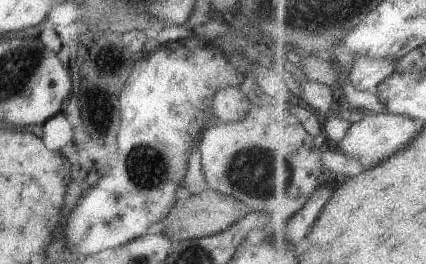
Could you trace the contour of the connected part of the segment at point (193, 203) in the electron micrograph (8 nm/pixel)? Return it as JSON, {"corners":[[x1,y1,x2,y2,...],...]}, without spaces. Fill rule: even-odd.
{"corners":[[208,187,198,192,195,196,190,195,188,197,184,194,167,215,166,219,170,217,170,223,164,227,163,232,172,240,172,243,201,238,202,236,211,236,218,232,223,232,251,211,239,199,221,194,219,191]]}

